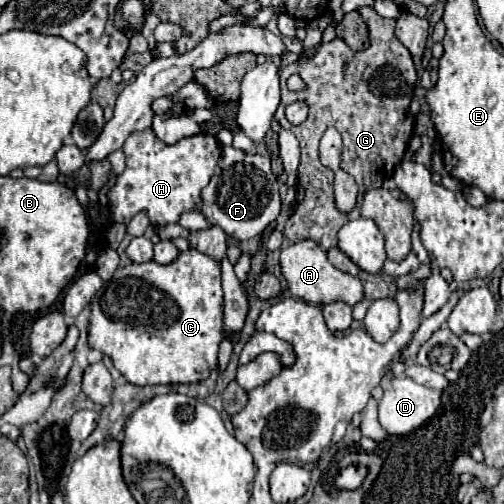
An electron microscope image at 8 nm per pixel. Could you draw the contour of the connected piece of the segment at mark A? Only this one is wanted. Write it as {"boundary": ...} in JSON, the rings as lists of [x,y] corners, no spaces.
{"boundary":[[[307,239],[307,241],[299,241],[299,243],[283,247],[281,257],[279,257],[279,265],[281,265],[283,277],[287,279],[291,295],[305,299],[307,303],[327,305],[327,303],[333,303],[333,301],[343,301],[347,305],[355,305],[357,301],[363,299],[361,281],[357,277],[349,275],[349,273],[335,269],[327,261],[327,253],[315,241]]]}

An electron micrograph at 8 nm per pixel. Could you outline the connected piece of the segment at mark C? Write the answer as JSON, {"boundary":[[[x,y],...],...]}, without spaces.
{"boundary":[[[189,249],[179,253],[179,257],[169,265],[157,265],[155,261],[147,263],[131,263],[127,267],[119,267],[109,283],[105,283],[91,301],[91,317],[89,317],[89,347],[109,355],[113,359],[115,369],[133,385],[169,385],[169,383],[199,383],[209,377],[211,369],[217,367],[217,345],[223,339],[223,293],[221,293],[221,267],[209,255],[199,253],[197,249]]]}

